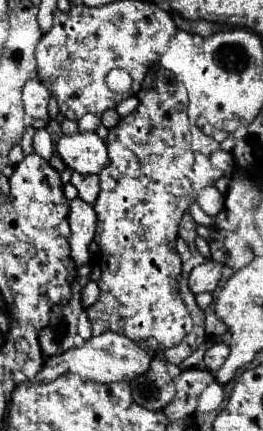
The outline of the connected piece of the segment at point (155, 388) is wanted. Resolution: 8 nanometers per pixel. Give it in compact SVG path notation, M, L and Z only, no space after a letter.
M152 358L152 366L140 378L136 378L138 386L132 386L132 396L134 400L150 410L160 410L164 408L174 396L174 380L170 378L166 370L166 360L162 358Z

